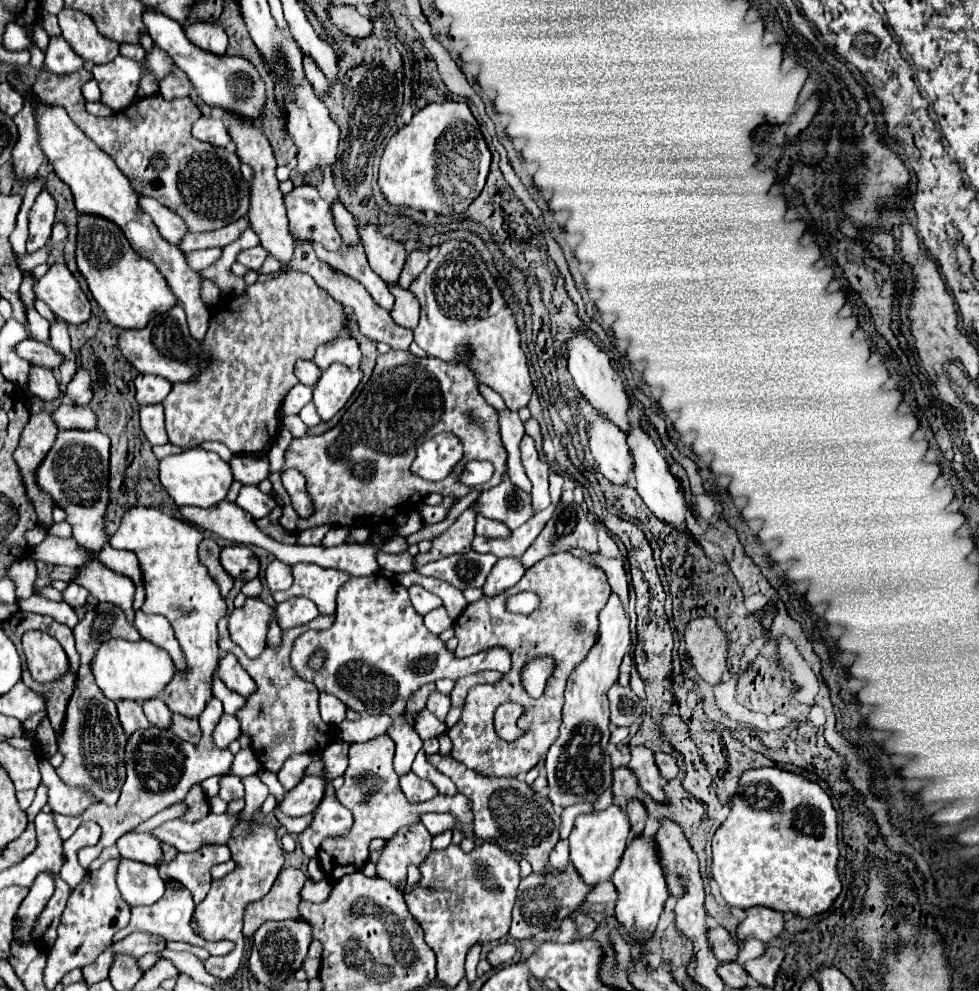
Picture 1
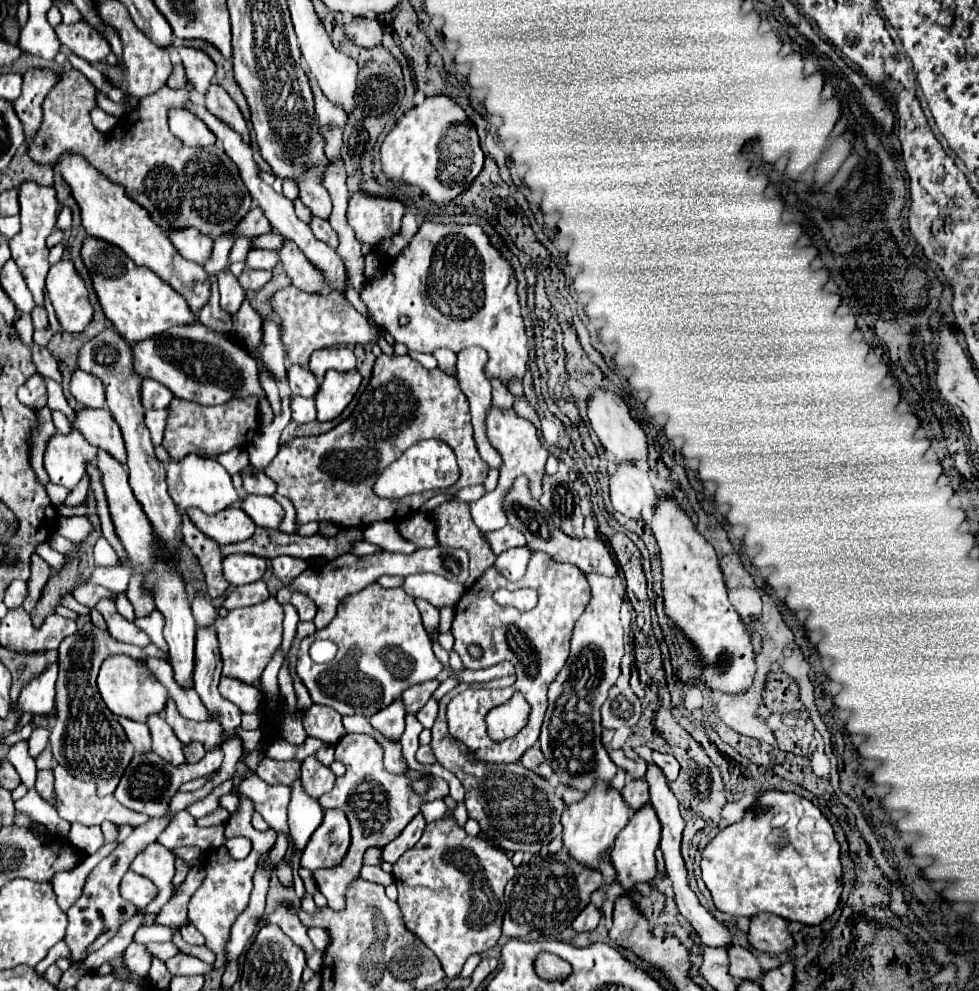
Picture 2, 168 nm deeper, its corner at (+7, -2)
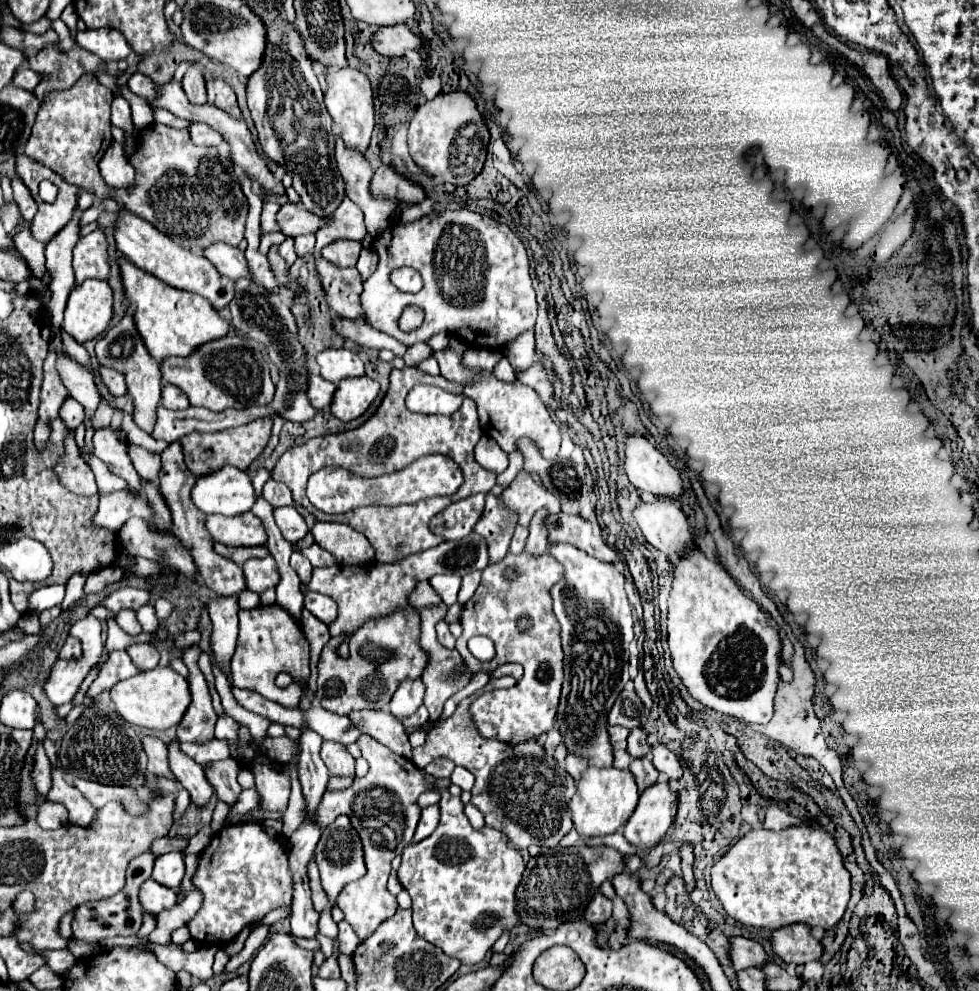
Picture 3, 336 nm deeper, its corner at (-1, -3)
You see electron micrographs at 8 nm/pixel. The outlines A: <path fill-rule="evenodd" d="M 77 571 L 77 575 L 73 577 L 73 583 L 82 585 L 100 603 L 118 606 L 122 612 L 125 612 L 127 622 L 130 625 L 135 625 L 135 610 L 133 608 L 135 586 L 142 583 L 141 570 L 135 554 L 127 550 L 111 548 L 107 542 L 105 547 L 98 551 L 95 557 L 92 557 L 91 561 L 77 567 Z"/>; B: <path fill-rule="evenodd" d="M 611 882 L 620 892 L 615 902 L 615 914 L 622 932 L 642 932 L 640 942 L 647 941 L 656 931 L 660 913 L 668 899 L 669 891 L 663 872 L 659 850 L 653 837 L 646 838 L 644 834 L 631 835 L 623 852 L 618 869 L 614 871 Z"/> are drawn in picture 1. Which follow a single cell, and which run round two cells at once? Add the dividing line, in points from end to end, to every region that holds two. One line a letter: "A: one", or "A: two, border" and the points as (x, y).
A: two, border (94, 557), (108, 568), (125, 575), (135, 585)
B: one

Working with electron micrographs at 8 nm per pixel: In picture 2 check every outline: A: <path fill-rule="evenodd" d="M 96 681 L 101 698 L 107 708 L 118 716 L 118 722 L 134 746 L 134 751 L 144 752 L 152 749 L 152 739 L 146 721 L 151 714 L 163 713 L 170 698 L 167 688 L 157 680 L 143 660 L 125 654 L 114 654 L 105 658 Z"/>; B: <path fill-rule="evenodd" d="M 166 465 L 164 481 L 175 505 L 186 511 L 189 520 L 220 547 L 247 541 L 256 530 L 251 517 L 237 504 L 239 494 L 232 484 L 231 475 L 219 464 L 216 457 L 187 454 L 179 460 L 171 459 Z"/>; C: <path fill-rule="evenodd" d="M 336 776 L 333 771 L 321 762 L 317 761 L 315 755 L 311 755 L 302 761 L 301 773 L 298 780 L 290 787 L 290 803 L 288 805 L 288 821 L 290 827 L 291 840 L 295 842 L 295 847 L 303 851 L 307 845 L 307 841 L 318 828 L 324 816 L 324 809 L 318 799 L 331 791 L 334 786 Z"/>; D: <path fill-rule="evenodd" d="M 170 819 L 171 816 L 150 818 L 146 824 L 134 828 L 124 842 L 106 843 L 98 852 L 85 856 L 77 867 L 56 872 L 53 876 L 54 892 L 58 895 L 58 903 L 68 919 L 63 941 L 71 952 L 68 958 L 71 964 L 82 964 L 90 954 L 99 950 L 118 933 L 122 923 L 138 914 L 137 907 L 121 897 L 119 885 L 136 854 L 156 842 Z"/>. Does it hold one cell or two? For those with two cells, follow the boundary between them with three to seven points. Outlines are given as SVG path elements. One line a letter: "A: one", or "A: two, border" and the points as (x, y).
A: two, border (118, 716), (124, 715), (131, 719), (145, 722)
B: two, border (234, 504), (209, 514), (192, 506), (185, 510)
C: two, border (299, 778), (299, 785), (303, 791), (317, 800)
D: two, border (118, 844), (88, 872), (83, 879), (82, 888), (78, 896), (67, 908), (66, 912)

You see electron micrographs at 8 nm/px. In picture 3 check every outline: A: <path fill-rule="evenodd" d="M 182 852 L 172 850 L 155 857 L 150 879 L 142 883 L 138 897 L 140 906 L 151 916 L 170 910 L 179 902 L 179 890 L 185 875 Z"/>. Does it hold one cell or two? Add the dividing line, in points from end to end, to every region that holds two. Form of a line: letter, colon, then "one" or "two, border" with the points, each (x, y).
A: two, border (151, 878), (164, 885), (177, 892)

